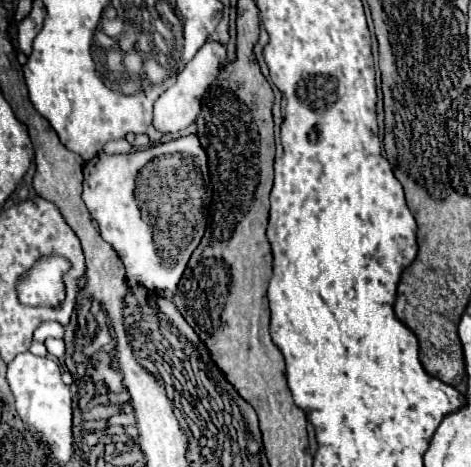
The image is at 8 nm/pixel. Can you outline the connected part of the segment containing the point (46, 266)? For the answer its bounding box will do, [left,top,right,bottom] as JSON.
[15,255,71,309]

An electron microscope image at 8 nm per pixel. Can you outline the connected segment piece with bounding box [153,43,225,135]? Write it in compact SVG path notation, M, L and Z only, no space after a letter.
M205 43L197 55L185 65L185 69L179 73L177 81L173 87L169 87L157 101L153 107L153 127L163 133L163 135L173 135L177 131L183 131L185 127L189 127L201 109L201 97L205 93L205 89L213 83L213 79L219 73L221 63L225 61L225 47L219 43Z

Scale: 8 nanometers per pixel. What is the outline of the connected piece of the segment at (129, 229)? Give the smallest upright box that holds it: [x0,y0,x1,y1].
[83,135,211,299]

